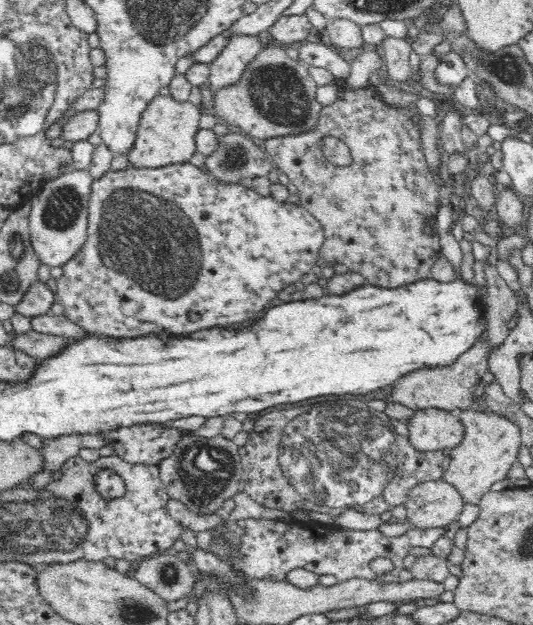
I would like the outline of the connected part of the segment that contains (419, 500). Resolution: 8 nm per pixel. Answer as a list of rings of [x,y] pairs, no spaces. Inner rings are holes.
[[[443,478],[424,482],[412,488],[405,498],[406,520],[418,528],[444,528],[459,518],[464,504],[460,491]]]

